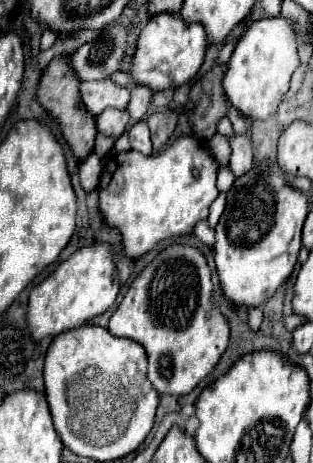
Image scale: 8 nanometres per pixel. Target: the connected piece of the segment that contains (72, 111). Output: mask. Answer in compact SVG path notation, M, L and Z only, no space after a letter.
M60 55L60 57L54 57L50 61L50 65L46 67L42 79L40 79L40 85L38 85L38 101L42 103L42 107L58 121L68 145L72 147L74 155L82 161L88 157L88 153L92 151L94 147L94 139L96 139L96 121L92 119L92 115L80 107L84 105L82 103L82 97L80 97L80 79L76 77L72 65L70 65L70 59L66 55Z

